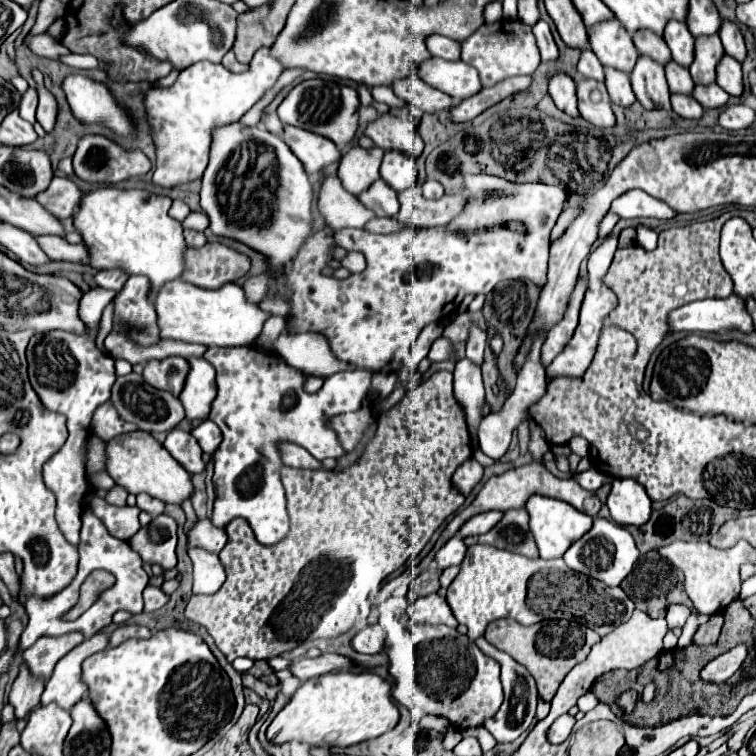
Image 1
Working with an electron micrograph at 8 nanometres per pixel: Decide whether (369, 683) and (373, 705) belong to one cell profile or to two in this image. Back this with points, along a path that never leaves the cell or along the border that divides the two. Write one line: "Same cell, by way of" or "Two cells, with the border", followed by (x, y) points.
Same cell, by way of (370, 694)

